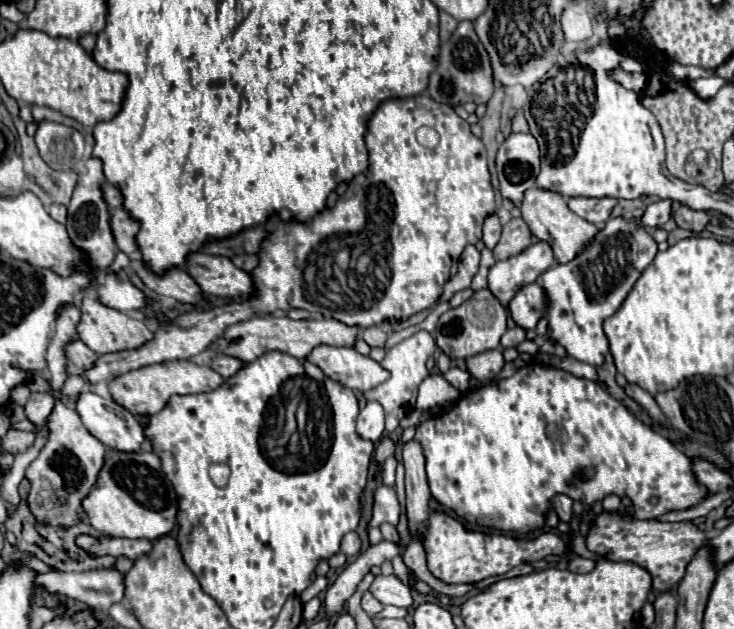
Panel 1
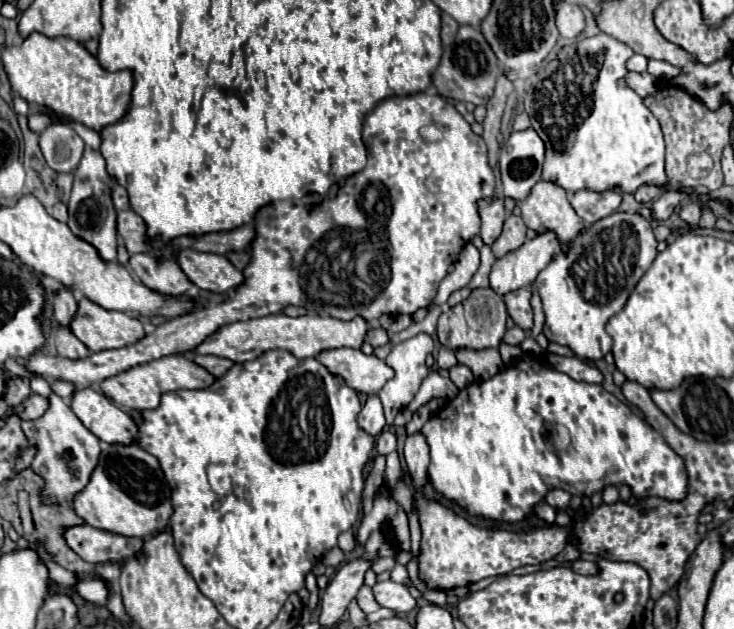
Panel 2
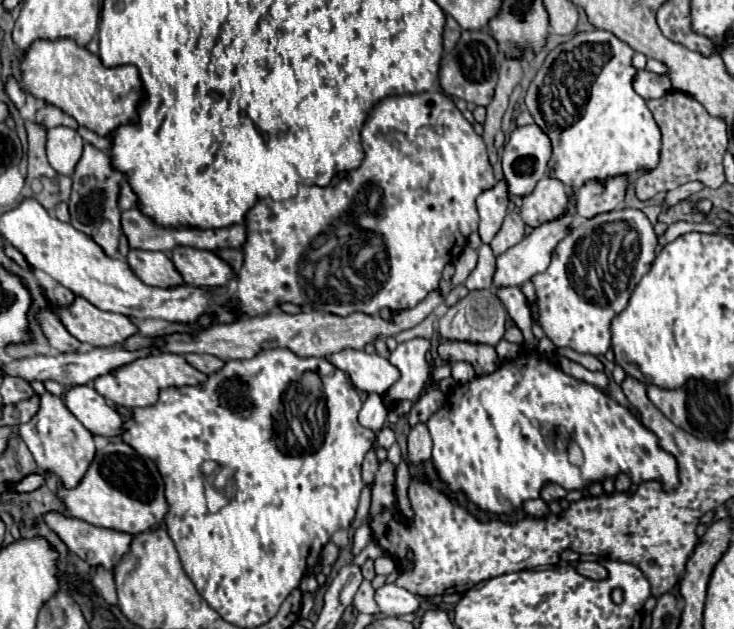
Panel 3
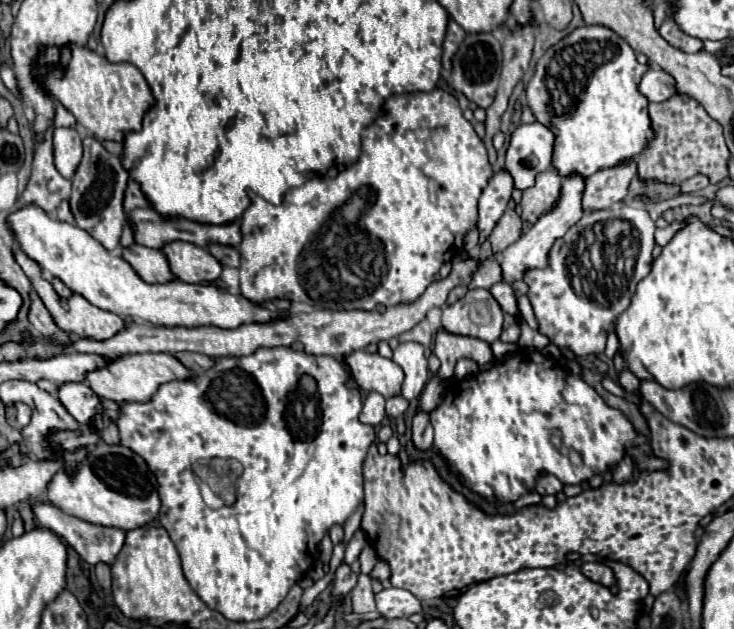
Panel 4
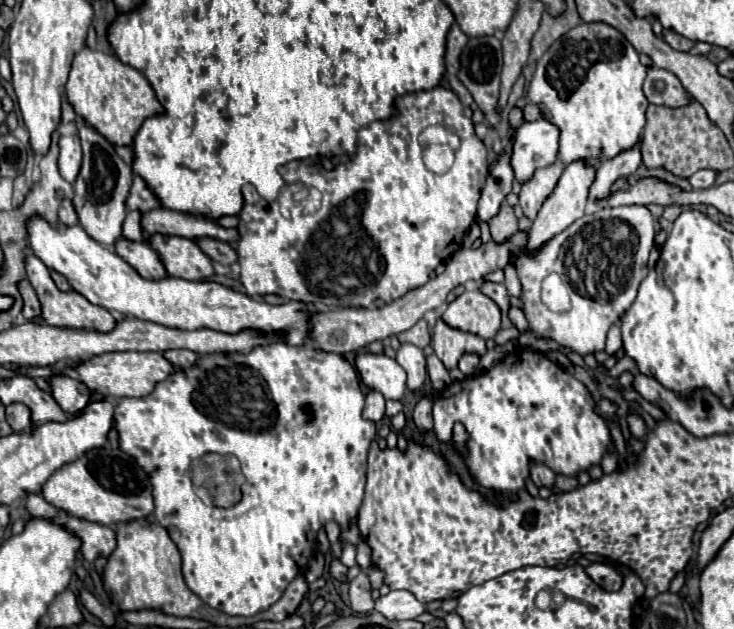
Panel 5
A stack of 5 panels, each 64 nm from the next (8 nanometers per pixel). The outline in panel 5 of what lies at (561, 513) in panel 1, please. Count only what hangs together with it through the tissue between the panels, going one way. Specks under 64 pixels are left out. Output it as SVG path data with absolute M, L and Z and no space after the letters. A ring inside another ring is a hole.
M532 464L530 478L534 480L536 486L548 486L548 488L552 488L554 486L554 476L556 474L546 464Z

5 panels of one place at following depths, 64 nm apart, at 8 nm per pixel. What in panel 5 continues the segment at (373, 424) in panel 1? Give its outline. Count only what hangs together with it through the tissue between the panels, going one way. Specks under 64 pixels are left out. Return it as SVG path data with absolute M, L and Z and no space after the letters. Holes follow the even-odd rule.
M370 390L366 394L366 406L364 406L364 418L372 422L380 422L384 418L384 396L376 390Z

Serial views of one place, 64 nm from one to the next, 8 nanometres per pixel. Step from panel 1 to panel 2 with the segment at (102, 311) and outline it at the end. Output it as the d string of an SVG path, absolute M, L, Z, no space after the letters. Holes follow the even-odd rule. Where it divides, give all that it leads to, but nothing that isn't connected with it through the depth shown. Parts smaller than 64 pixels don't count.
M88 298L78 302L70 330L92 352L122 348L144 338L144 328L136 318L114 310L104 310Z

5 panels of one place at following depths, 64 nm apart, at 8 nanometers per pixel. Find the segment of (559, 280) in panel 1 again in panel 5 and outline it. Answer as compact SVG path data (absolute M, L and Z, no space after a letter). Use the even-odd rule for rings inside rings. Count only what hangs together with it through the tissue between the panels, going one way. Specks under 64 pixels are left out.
M646 206L604 208L574 220L560 236L552 236L540 252L520 256L514 266L522 284L522 312L532 332L568 346L580 356L604 350L610 326L632 306L638 284L648 274L646 264L654 248L654 234L654 216ZM550 272L558 272L570 286L570 312L556 314L540 302L540 284Z

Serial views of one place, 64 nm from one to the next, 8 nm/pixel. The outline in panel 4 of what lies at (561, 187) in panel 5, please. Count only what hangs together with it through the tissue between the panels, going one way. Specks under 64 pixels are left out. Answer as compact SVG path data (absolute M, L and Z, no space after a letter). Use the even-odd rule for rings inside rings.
M572 172L572 176L564 176L562 188L560 188L560 200L556 200L556 208L550 208L548 212L544 212L544 216L540 216L540 220L524 236L520 236L520 240L516 240L516 244L510 244L500 254L498 260L500 260L502 272L504 272L504 282L510 284L514 280L520 280L526 270L530 270L530 268L544 268L546 266L548 252L550 252L554 240L564 236L566 230L584 216L584 210L582 210L584 180L586 178L584 176L576 176L576 172Z

